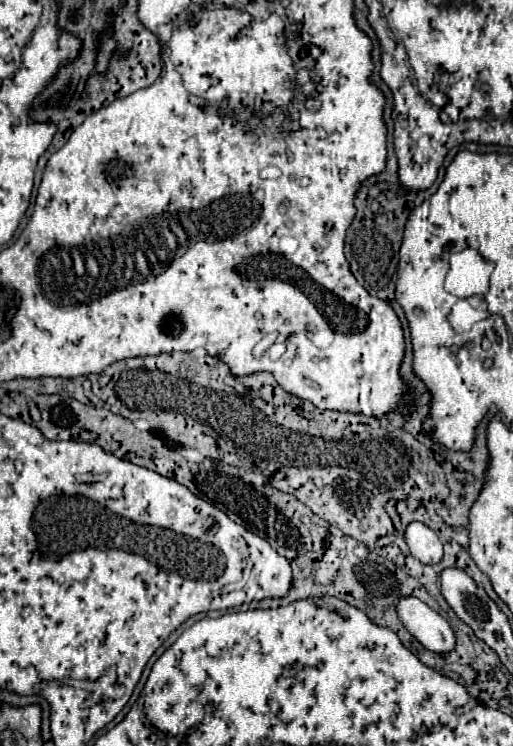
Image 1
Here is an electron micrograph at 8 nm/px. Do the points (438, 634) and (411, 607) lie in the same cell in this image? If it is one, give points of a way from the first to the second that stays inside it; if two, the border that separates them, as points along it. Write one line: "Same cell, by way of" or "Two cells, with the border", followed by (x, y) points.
Same cell, by way of (424, 623)

